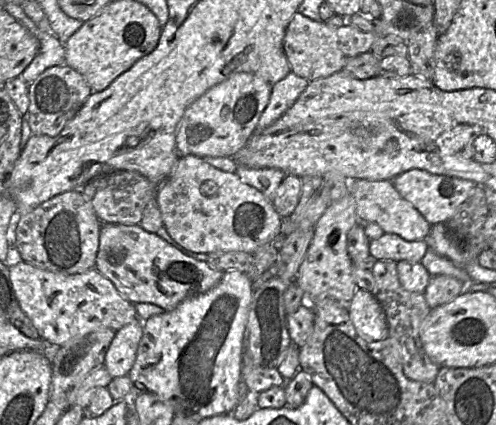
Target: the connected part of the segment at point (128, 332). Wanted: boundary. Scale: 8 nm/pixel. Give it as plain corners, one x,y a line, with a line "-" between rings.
135,319
117,332
105,354
104,366
112,378
127,376
142,337
142,320

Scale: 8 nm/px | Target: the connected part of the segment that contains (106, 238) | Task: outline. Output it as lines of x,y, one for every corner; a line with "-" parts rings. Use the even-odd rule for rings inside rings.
105,224
100,228
95,269
115,286
130,303
150,303
164,311
173,310
187,298
203,294
221,280
224,272
209,267
207,262
183,255
156,234
146,232
139,225

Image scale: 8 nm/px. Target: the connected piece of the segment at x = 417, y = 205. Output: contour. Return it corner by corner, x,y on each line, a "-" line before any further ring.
410,169
397,175
392,184
399,195
408,201
430,224
445,223
469,197
476,184
470,180
432,174
421,169

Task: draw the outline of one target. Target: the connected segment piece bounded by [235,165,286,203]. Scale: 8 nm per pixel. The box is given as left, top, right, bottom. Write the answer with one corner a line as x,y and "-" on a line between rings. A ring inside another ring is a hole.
237,165
235,174
244,184
261,192
271,203
286,174
277,168
251,168

